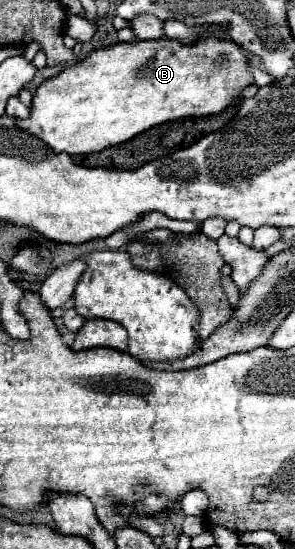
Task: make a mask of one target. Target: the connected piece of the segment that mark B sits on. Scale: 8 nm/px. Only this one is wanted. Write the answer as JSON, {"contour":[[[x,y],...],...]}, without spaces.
{"contour":[[[208,36],[208,38],[198,38],[192,46],[184,46],[180,44],[178,40],[168,40],[168,38],[162,38],[162,40],[136,40],[136,42],[118,42],[118,44],[112,44],[112,46],[106,46],[106,48],[96,48],[92,52],[86,54],[84,60],[72,64],[72,66],[66,66],[60,74],[44,80],[36,92],[34,92],[34,98],[32,98],[32,106],[30,106],[30,116],[28,118],[18,118],[16,124],[22,126],[22,130],[38,136],[40,140],[44,140],[54,152],[66,152],[66,154],[90,154],[90,152],[100,152],[108,146],[116,146],[116,144],[122,144],[130,138],[134,138],[136,134],[152,128],[152,126],[158,126],[158,124],[164,124],[164,122],[172,122],[172,120],[178,120],[178,118],[188,118],[188,116],[210,116],[210,114],[218,114],[220,110],[224,110],[234,98],[238,98],[242,94],[242,90],[254,82],[252,74],[246,70],[246,56],[244,56],[244,50],[240,50],[230,38],[214,38],[214,36]]]}

